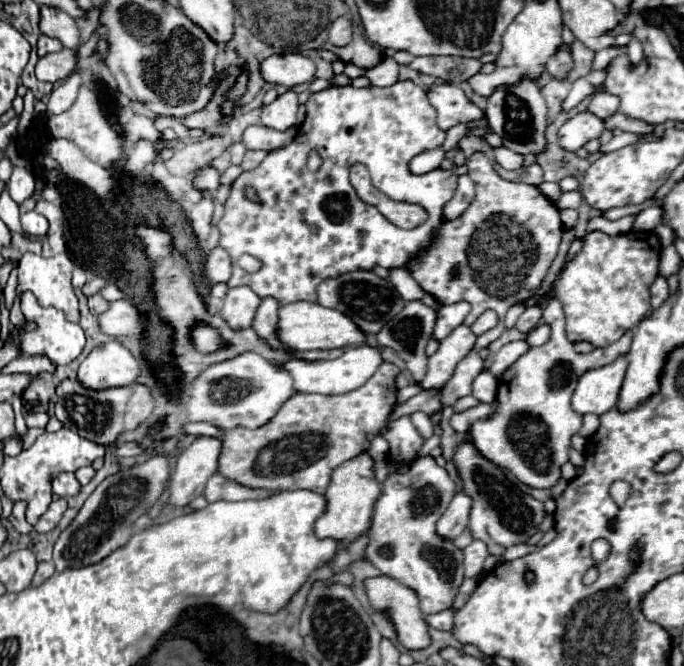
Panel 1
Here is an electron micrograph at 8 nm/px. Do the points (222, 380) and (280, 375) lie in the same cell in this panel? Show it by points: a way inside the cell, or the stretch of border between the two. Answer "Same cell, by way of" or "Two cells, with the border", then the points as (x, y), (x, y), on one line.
Same cell, by way of (226, 384)

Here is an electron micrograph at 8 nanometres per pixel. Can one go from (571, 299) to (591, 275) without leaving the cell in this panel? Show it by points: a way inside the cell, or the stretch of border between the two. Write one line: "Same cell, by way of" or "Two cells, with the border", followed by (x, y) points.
Same cell, by way of (565, 288)

